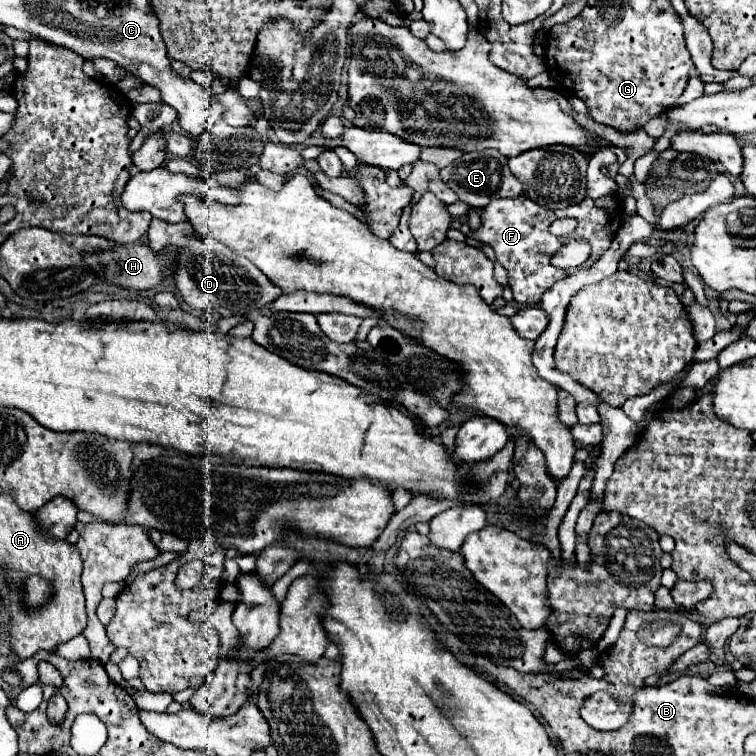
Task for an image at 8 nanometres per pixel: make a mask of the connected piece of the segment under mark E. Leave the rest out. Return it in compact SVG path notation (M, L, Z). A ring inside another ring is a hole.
M481 150L481 152L467 152L459 160L451 162L441 170L441 180L457 192L459 200L469 206L487 206L493 198L517 198L523 194L521 182L509 172L507 158L497 150Z

